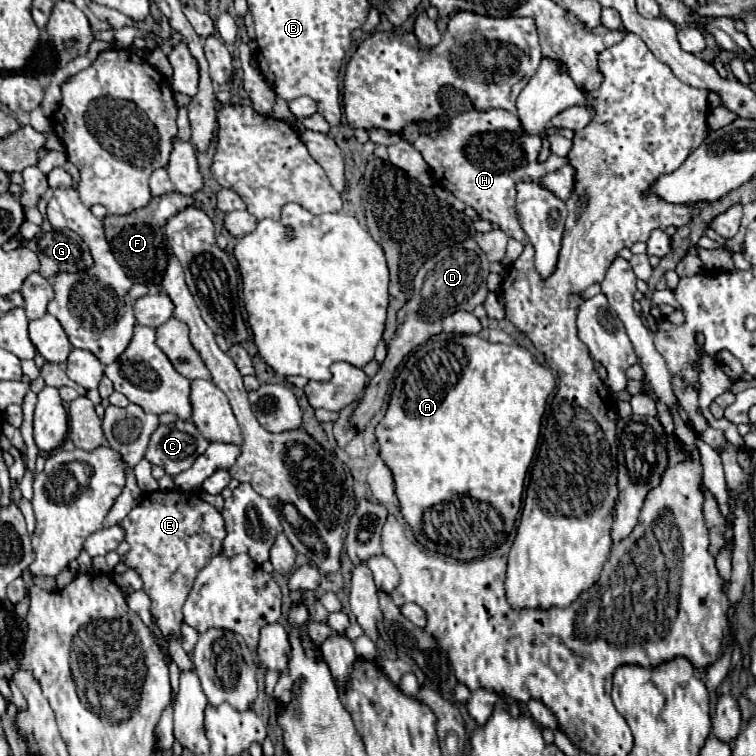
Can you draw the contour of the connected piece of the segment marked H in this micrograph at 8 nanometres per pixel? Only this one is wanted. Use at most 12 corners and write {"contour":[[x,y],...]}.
{"contour":[[468,111],[420,135],[438,185],[524,241],[516,183],[568,165],[536,163],[518,117]]}

